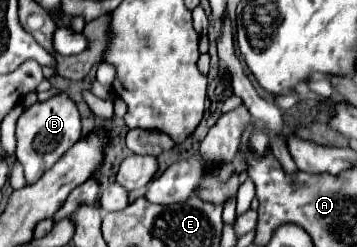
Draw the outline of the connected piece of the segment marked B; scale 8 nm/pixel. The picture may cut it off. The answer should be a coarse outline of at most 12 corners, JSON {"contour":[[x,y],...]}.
{"contour":[[66,93],[26,107],[16,159],[34,183],[80,137]]}

